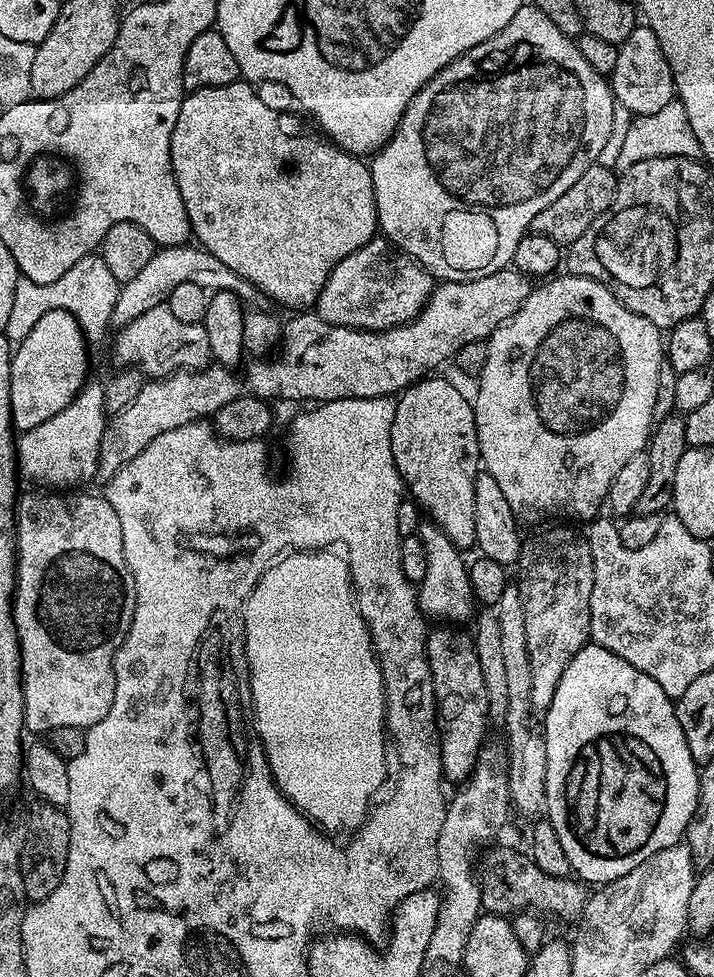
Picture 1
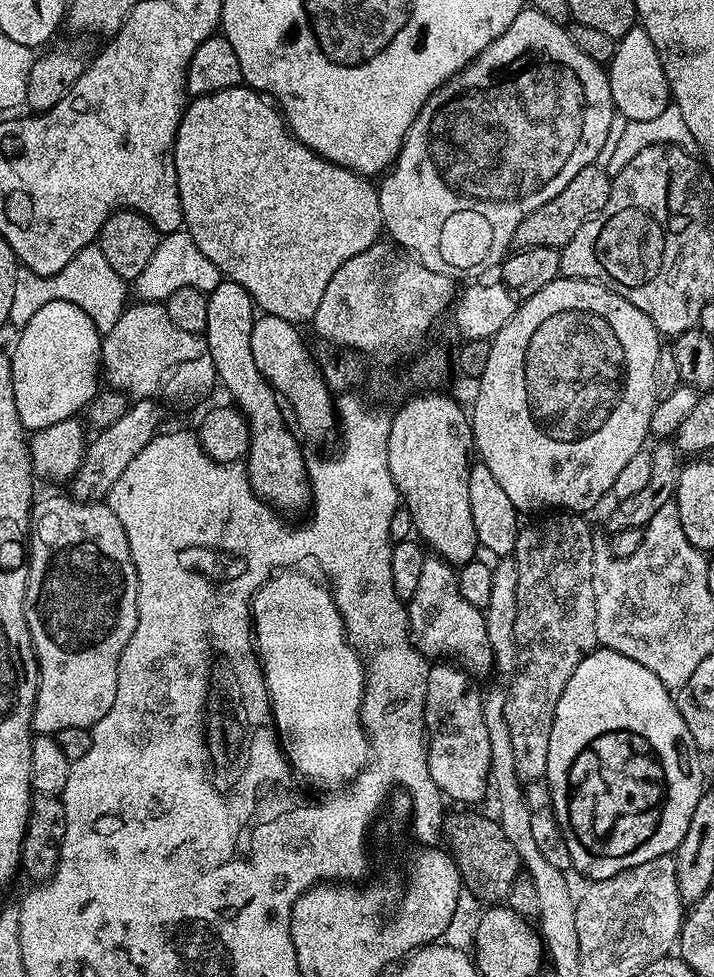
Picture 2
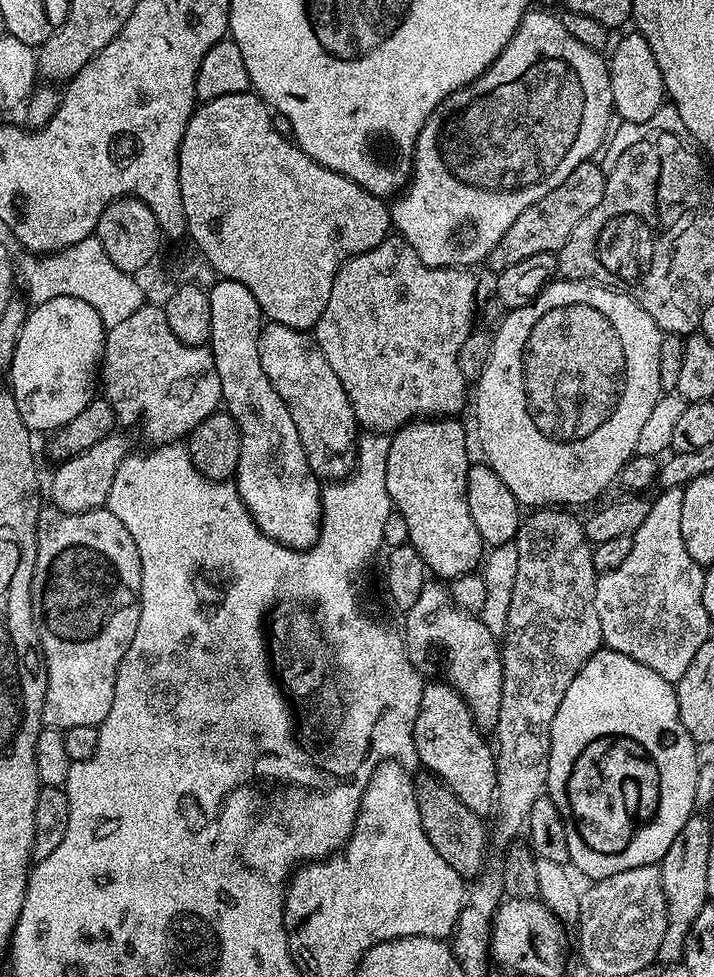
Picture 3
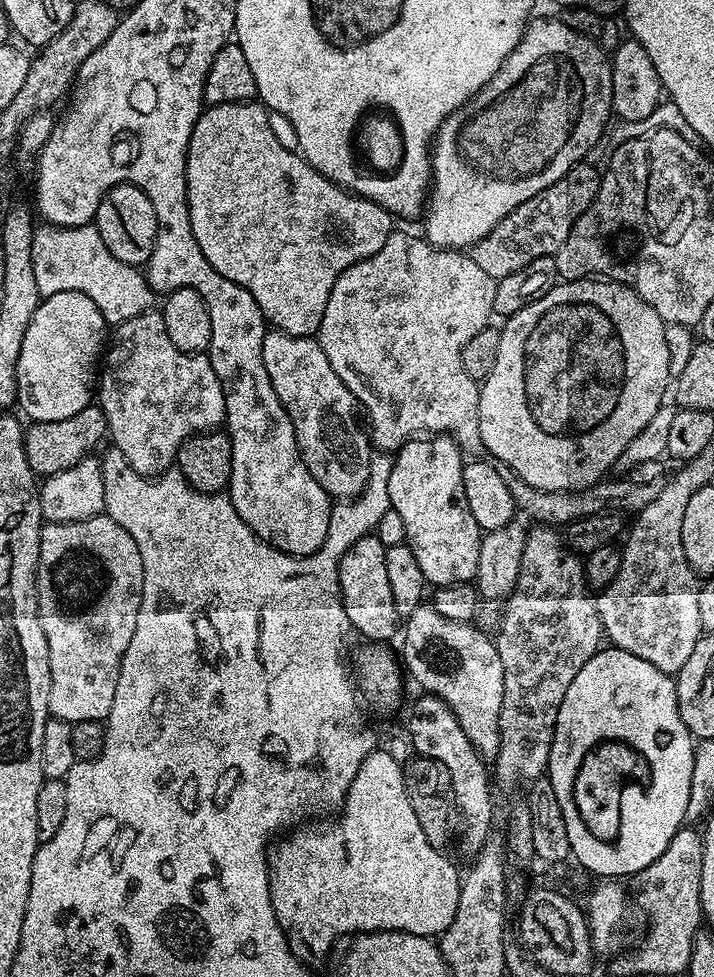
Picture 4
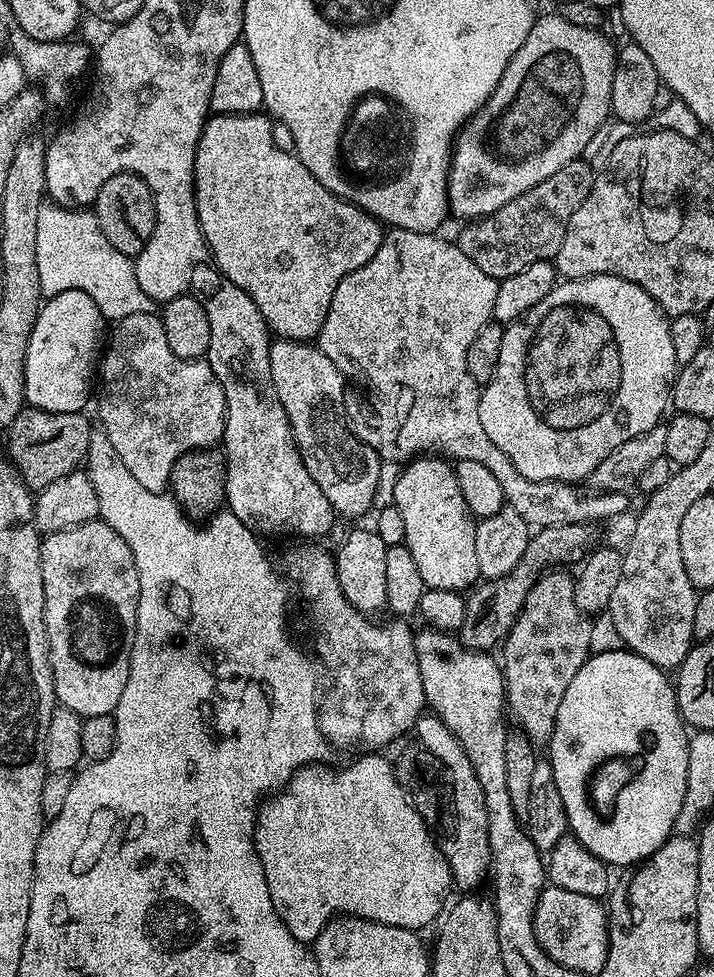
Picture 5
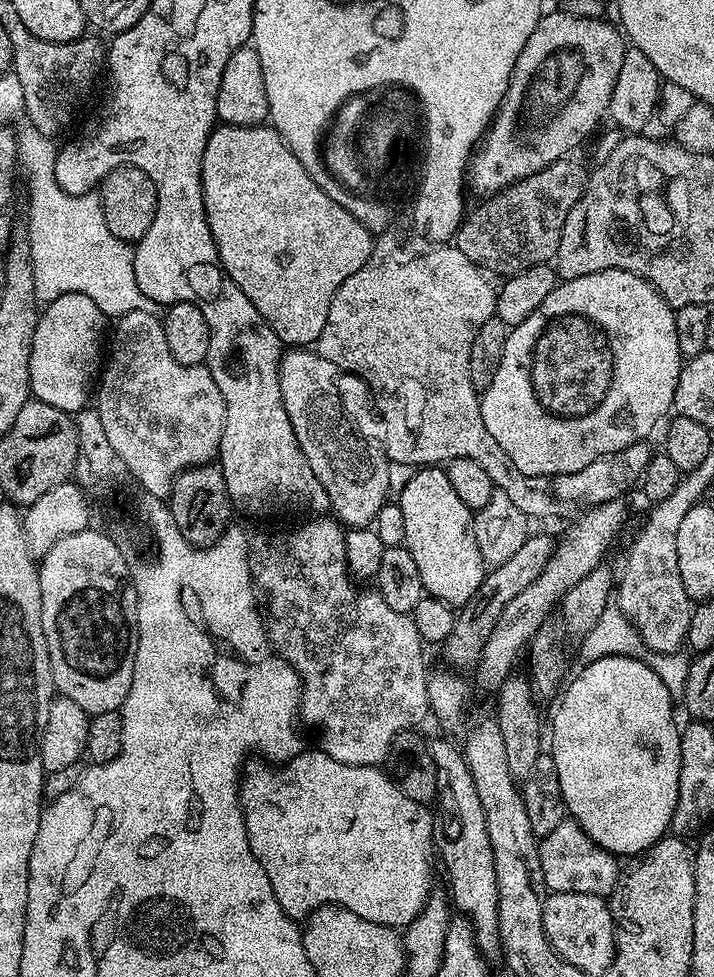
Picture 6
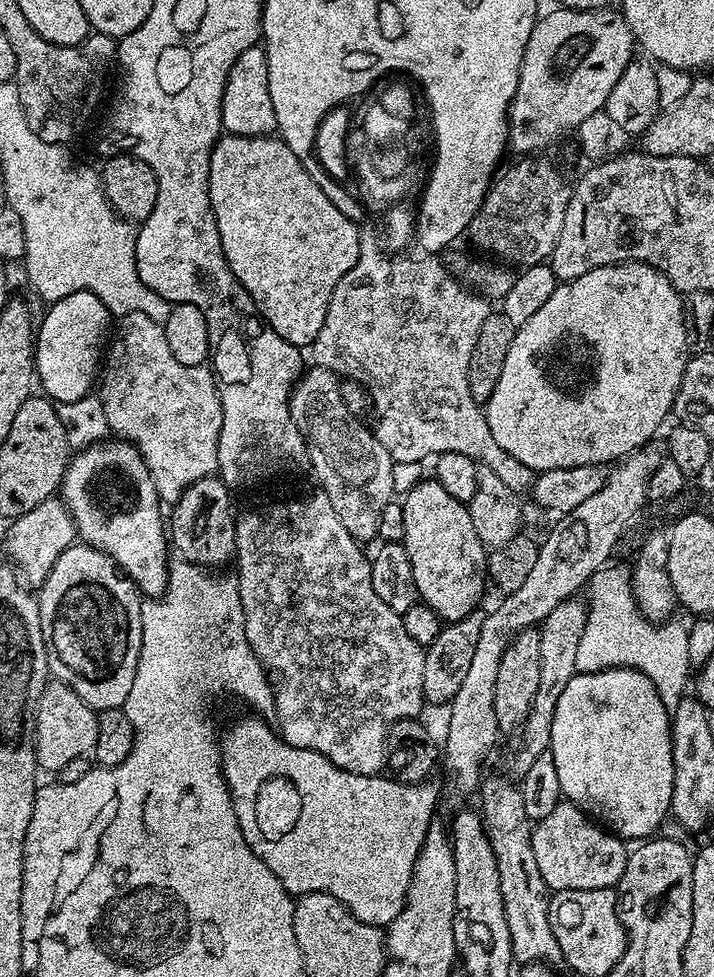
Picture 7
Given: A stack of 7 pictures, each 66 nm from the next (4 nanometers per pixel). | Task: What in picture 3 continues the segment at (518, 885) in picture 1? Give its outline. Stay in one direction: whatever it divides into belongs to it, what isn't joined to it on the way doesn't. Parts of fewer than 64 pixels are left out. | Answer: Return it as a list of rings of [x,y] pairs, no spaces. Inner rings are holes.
[[[424,774],[416,780],[416,797],[418,810],[422,814],[422,826],[426,830],[426,838],[442,859],[450,862],[454,870],[465,878],[475,878],[485,867],[484,851],[490,848],[490,832],[487,827],[480,828],[481,813],[472,812],[449,788],[444,787],[439,779]]]

